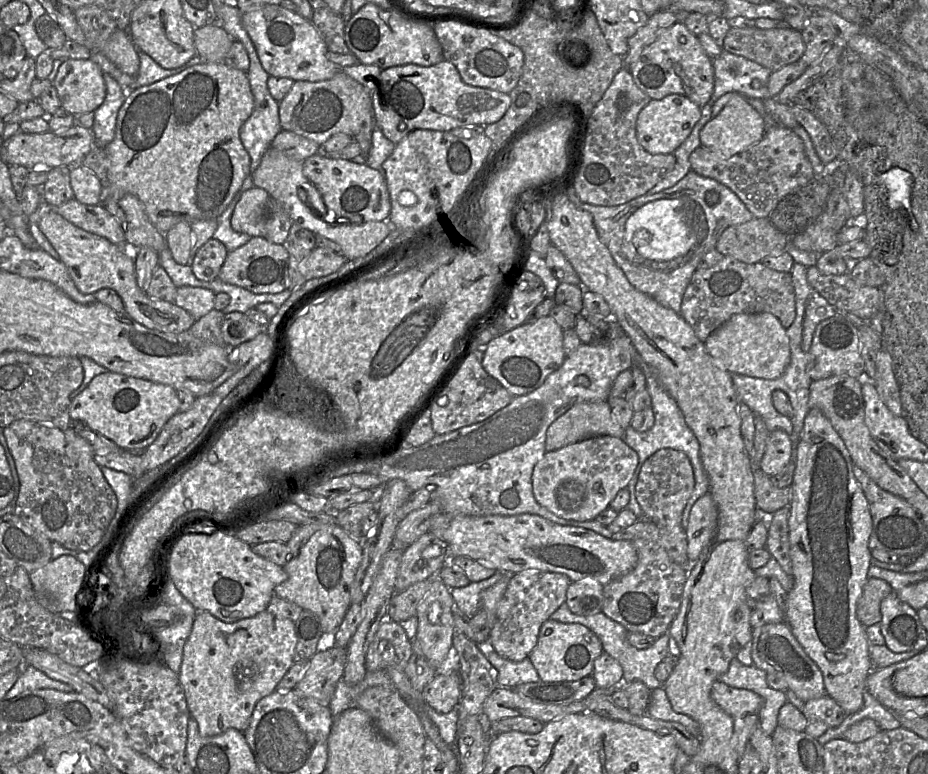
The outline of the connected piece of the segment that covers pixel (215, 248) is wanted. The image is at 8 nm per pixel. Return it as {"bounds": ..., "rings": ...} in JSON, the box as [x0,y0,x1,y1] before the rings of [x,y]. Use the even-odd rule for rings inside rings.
{"bounds":[191,238,227,282],"rings":[[[211,238],[197,250],[194,256],[191,265],[194,275],[199,280],[206,282],[215,280],[227,255],[225,245]]]}

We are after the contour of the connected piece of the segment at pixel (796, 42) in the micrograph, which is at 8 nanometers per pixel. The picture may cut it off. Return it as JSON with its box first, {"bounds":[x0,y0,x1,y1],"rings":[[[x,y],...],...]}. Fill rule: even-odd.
{"bounds":[721,27,805,72],"rings":[[[731,27],[721,46],[731,54],[742,56],[775,72],[788,64],[799,61],[805,53],[805,42],[801,31],[792,28]]]}

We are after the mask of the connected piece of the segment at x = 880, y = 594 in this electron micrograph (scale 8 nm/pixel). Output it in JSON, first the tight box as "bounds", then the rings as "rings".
{"bounds":[857,578,893,627],"rings":[[[868,578],[857,604],[857,618],[864,627],[881,621],[881,601],[893,592],[892,587],[882,579]]]}

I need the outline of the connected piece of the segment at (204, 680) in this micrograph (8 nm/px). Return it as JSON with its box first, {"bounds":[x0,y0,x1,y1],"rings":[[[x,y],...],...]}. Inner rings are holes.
{"bounds":[178,610,297,737],"rings":[[[264,610],[254,617],[226,623],[208,611],[197,611],[191,633],[183,648],[178,673],[187,707],[203,737],[218,736],[228,729],[244,732],[258,701],[273,693],[294,663],[297,635],[294,621],[279,618]]]}

